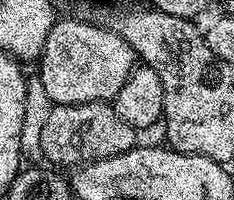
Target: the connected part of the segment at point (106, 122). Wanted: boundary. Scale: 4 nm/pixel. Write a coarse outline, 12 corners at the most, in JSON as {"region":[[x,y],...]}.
{"region":[[108,102],[54,104],[41,157],[78,168],[132,150]]}

